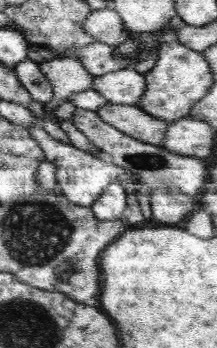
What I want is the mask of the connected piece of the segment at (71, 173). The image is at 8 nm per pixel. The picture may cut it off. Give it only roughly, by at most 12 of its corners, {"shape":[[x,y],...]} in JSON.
{"shape":[[24,129],[56,167],[58,191],[91,207],[111,183],[134,192],[131,171]]}

